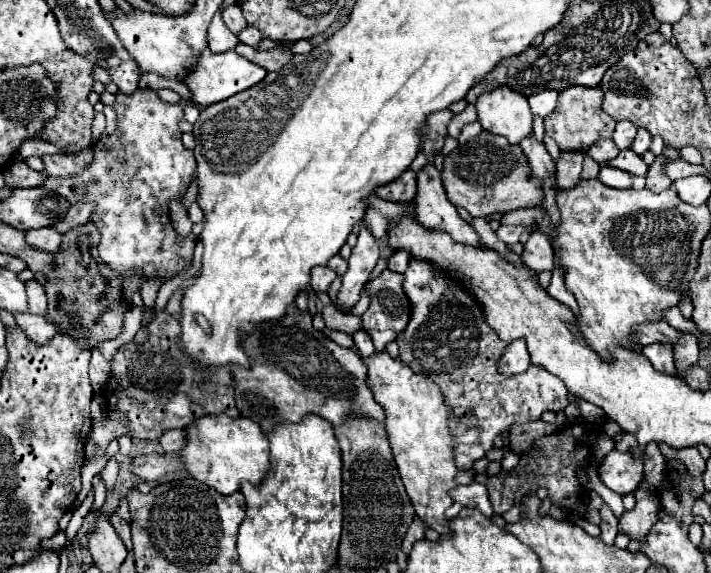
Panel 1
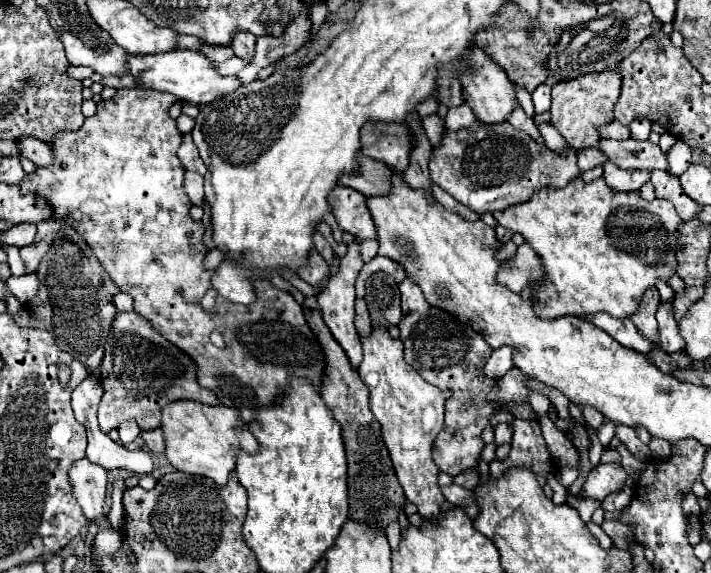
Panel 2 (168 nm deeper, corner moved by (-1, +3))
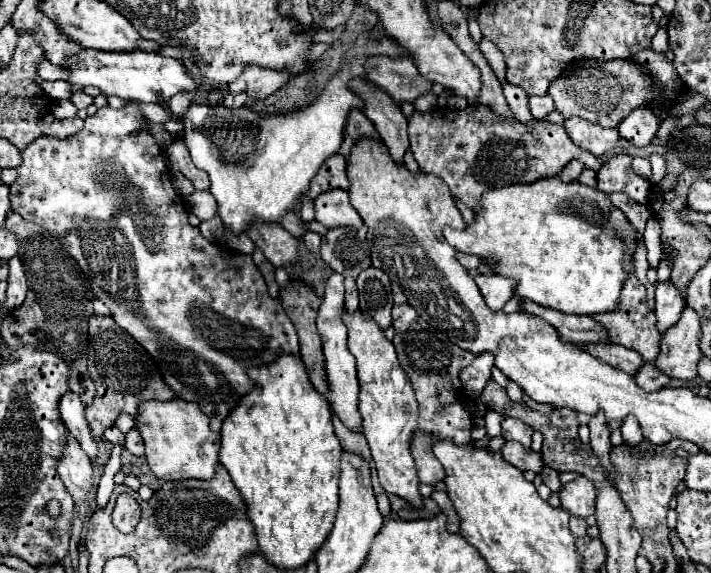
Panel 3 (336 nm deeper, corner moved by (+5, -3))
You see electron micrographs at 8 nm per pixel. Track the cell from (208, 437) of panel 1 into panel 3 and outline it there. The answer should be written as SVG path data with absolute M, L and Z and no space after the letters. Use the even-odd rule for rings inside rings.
M181 398L169 402L141 402L135 418L135 428L143 438L147 464L157 478L209 480L215 474L219 462L219 434L209 428L209 418L199 412L195 402L183 402Z

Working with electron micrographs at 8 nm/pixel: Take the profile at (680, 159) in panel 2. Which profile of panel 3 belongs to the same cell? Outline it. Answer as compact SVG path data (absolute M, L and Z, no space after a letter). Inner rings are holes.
M651 154L649 162L653 166L653 176L651 176L651 184L659 184L665 178L665 160L659 154Z

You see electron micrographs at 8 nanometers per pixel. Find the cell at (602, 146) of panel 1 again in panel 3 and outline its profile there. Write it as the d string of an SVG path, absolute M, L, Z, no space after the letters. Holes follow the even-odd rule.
M571 160L571 162L559 172L559 178L561 178L563 182L573 182L573 180L577 180L577 176L581 174L583 168L585 168L583 162L579 162L579 160Z

